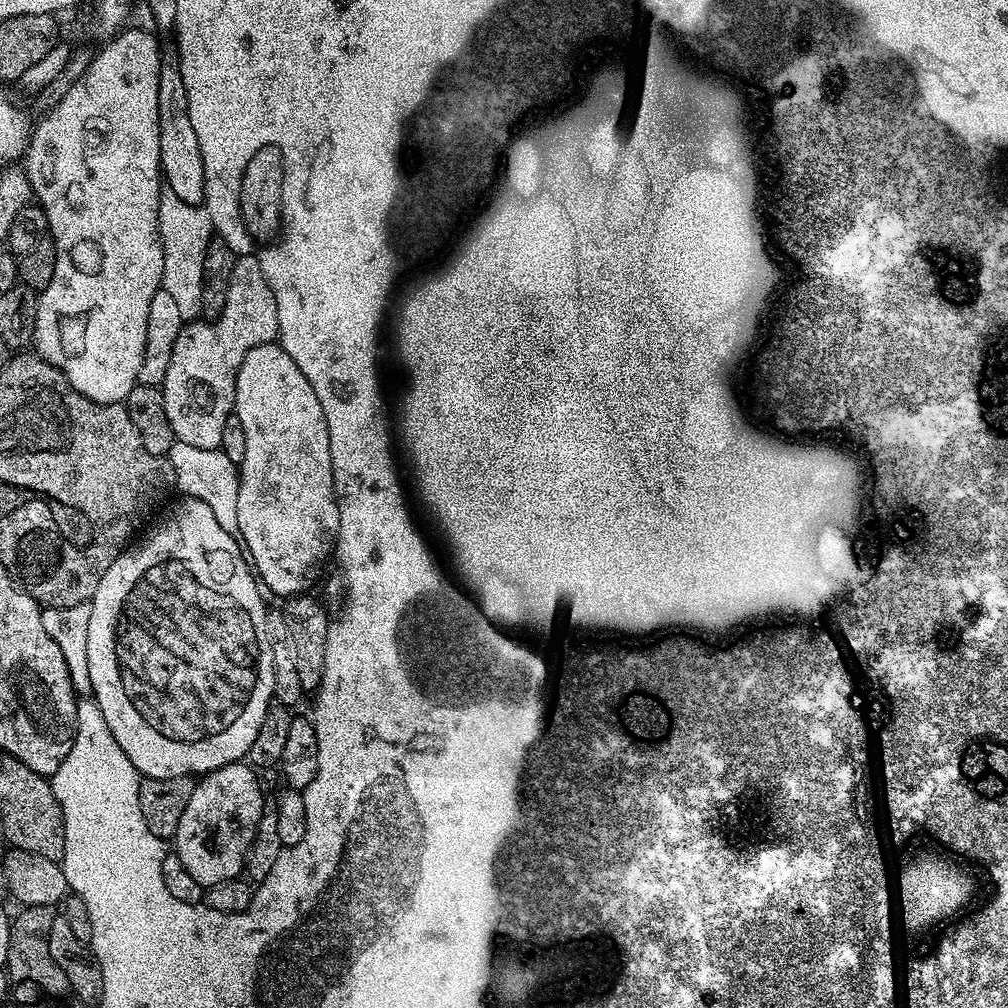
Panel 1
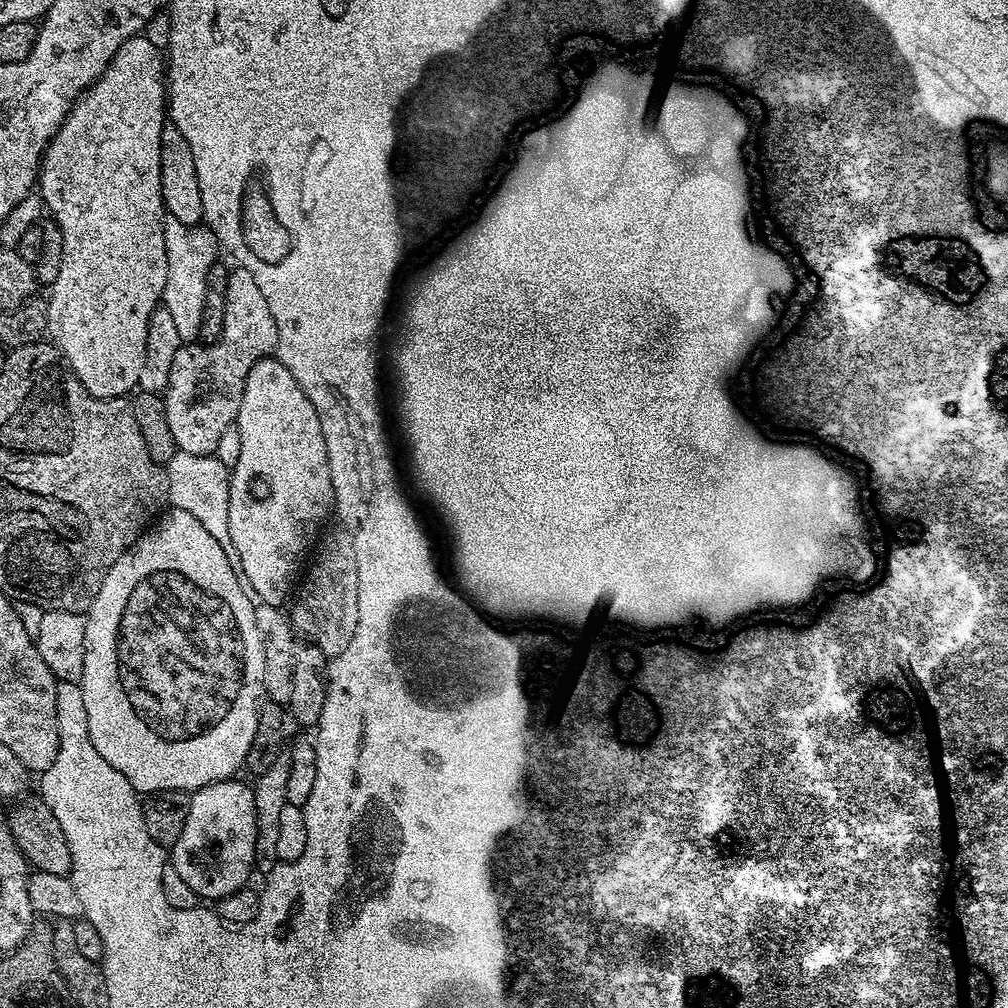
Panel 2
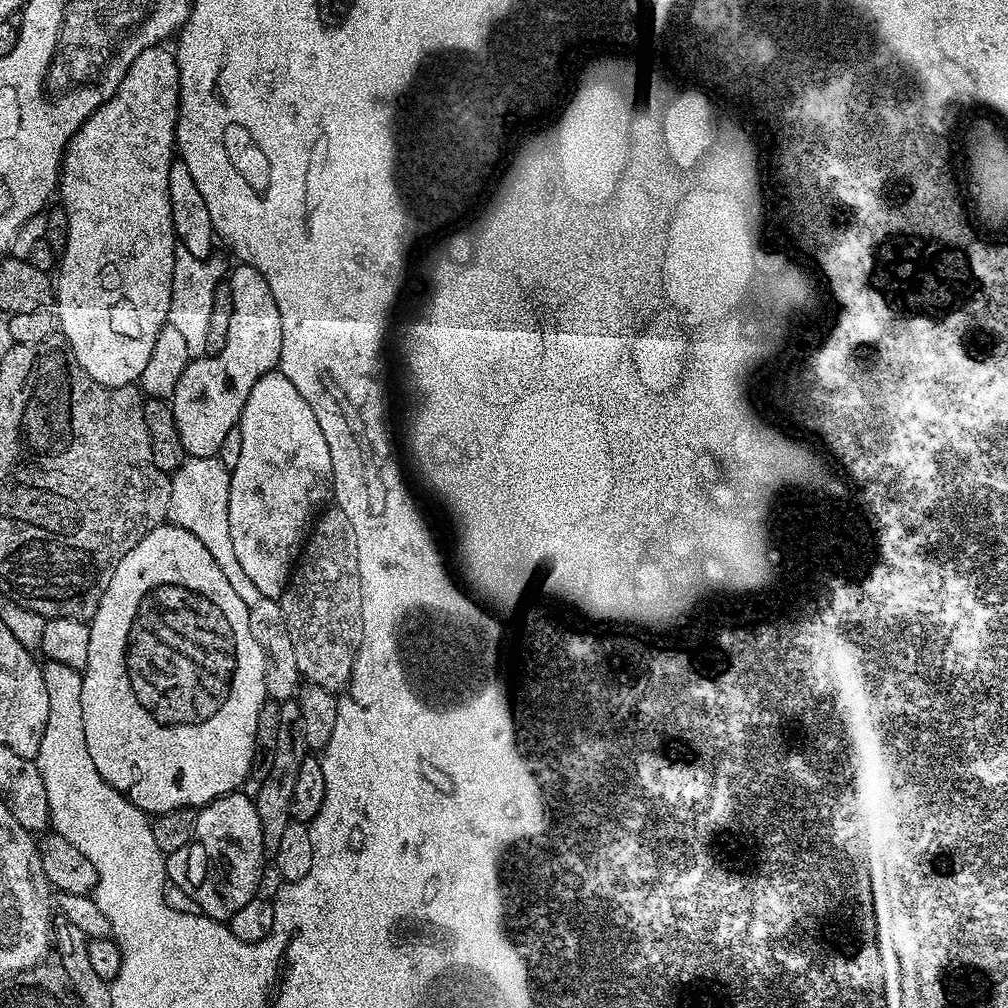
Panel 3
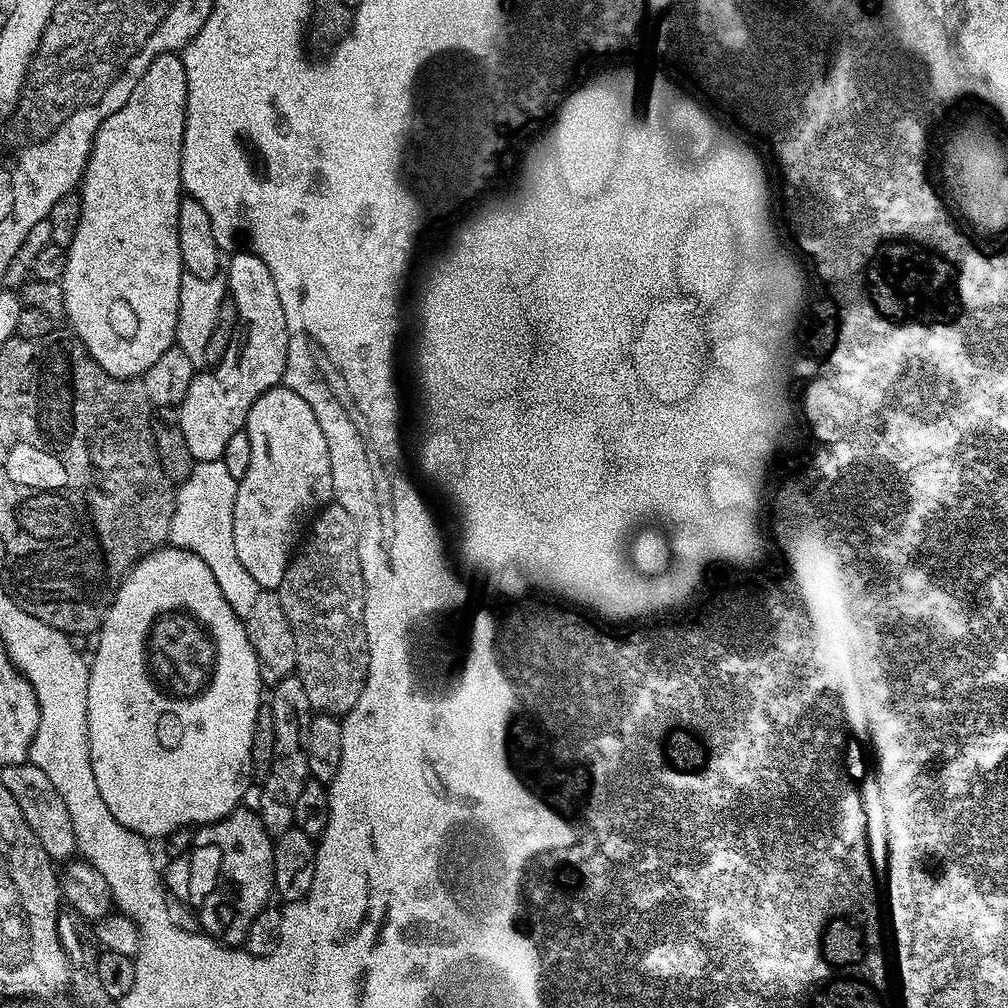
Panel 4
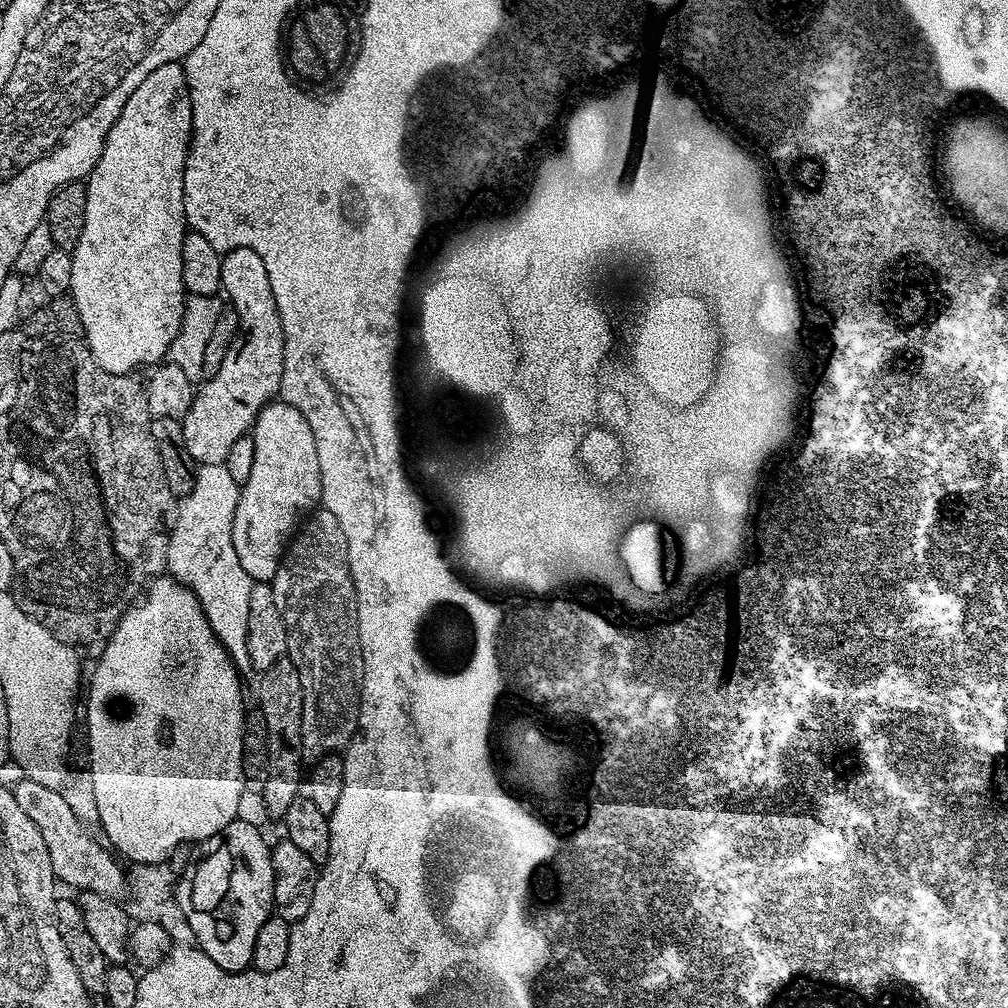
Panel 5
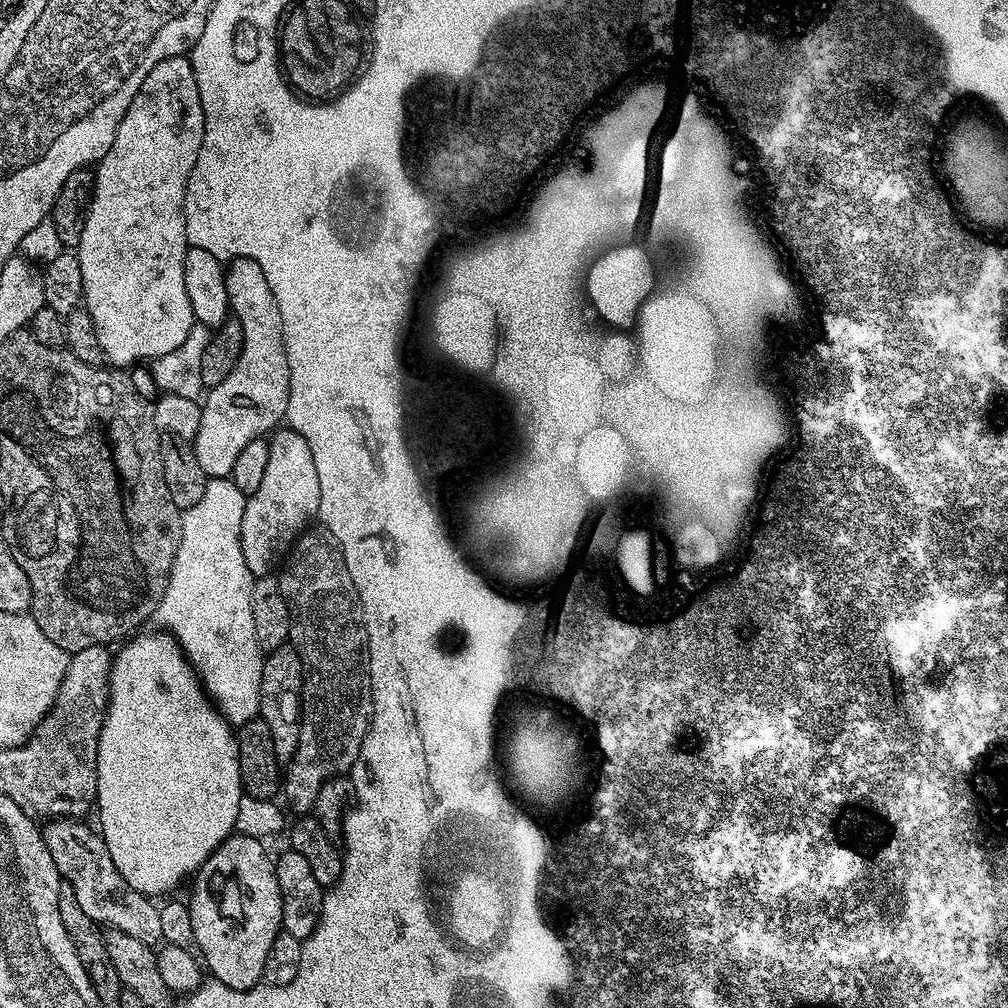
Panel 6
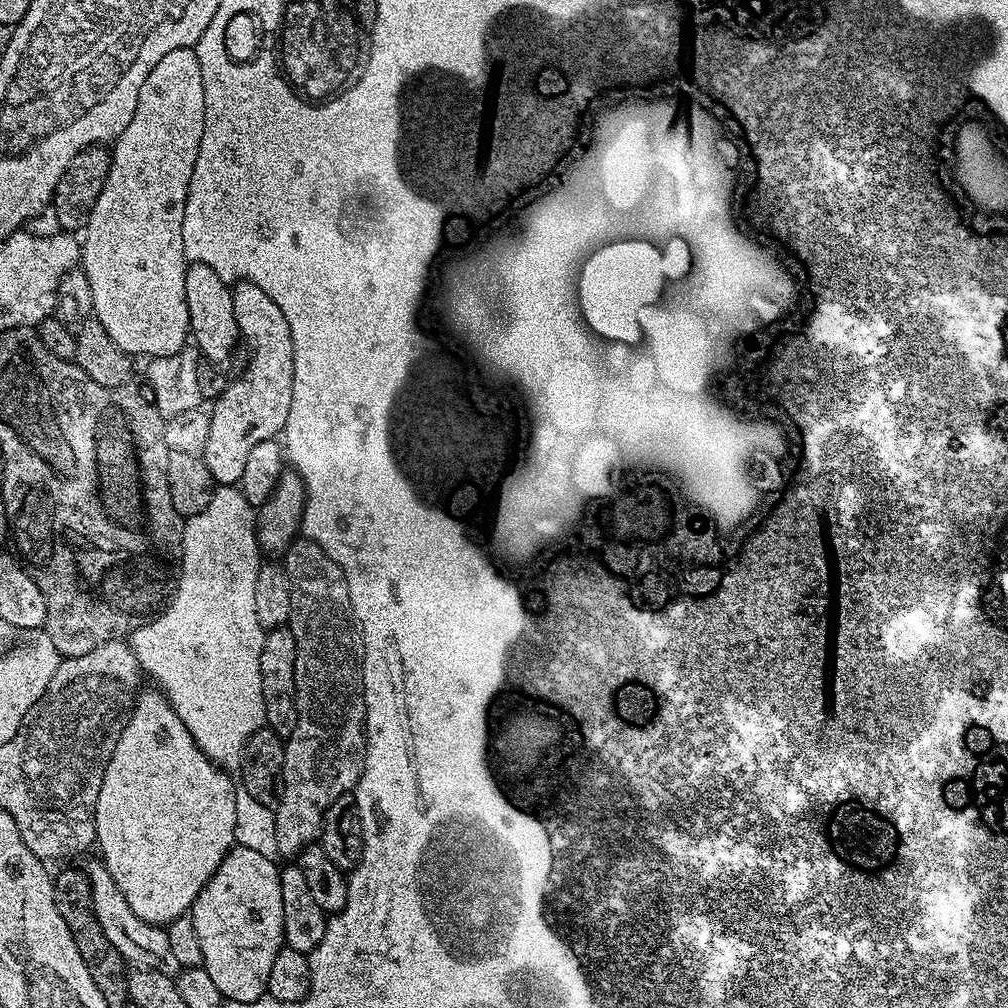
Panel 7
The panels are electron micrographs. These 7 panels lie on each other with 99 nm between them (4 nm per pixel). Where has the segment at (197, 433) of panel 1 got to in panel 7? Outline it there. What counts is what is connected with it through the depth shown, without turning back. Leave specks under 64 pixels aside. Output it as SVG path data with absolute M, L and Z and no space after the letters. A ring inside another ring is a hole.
M240 282L232 288L234 298L234 318L238 318L238 326L243 339L248 339L252 347L252 357L248 360L248 369L240 377L233 379L226 390L220 395L210 408L210 438L202 453L205 466L216 479L217 485L236 486L242 478L242 470L246 470L246 462L250 458L250 450L258 446L258 442L277 439L286 426L286 418L290 414L292 401L292 387L294 386L294 346L290 338L290 326L286 322L286 314L278 310L278 302L258 290L258 286L247 282Z

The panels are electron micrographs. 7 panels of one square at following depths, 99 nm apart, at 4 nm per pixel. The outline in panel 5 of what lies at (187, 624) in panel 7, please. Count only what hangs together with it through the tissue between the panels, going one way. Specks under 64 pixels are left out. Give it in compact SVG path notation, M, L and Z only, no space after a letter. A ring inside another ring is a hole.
M204 464L197 469L194 490L190 490L190 494L178 504L176 528L170 538L167 571L191 592L200 594L203 588L212 591L212 596L200 596L203 612L237 669L248 670L252 668L250 654L247 652L250 598L246 594L228 596L232 584L224 577L231 572L242 573L242 562L238 562L238 550L234 550L232 533L240 489L241 485L230 478L230 470L224 464ZM219 572L224 576L219 576Z

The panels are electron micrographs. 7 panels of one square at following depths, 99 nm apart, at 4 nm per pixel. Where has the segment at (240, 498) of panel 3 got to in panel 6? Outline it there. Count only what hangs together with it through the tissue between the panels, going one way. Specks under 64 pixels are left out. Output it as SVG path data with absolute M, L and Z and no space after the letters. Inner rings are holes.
M284 426L271 433L268 449L270 459L266 461L262 486L245 499L242 514L242 558L246 558L246 566L253 577L273 575L281 567L292 545L309 527L308 519L311 516L313 519L320 510L318 470L314 470L314 454L310 454L306 438Z

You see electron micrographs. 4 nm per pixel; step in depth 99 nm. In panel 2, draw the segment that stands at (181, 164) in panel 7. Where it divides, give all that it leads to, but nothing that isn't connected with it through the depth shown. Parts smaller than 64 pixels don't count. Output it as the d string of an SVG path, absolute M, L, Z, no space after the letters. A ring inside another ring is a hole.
M141 34L130 38L114 54L107 70L96 80L96 83L72 105L68 117L54 134L47 150L40 158L40 175L38 177L38 195L44 199L45 209L58 222L62 230L62 270L58 270L58 278L51 284L52 297L47 297L48 330L51 343L59 348L72 373L97 398L111 396L127 397L140 383L142 362L146 354L146 332L150 322L150 314L161 303L166 286L166 238L164 237L164 222L166 213L162 198L162 178L160 177L160 147L162 146L162 130L166 123L166 60L156 49L152 40Z

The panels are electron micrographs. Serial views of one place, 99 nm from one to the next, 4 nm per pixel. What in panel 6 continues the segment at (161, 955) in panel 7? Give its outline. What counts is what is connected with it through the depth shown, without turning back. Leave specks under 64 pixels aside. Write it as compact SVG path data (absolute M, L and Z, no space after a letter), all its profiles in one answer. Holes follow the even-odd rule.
M52 818L45 824L48 825L43 825L42 831L46 850L54 858L61 881L74 890L74 898L78 898L83 912L98 926L130 934L130 938L138 938L143 944L159 945L164 938L159 907L118 874L118 866L114 866L114 858L110 858L110 850L106 850L99 831L91 832L76 818Z

